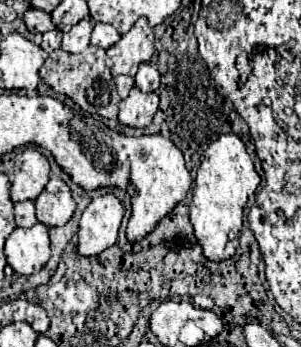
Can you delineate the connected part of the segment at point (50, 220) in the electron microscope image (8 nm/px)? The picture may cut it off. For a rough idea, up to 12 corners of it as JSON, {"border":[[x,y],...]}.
{"border":[[50,179],[34,201],[36,219],[66,225],[76,209],[70,187]]}

